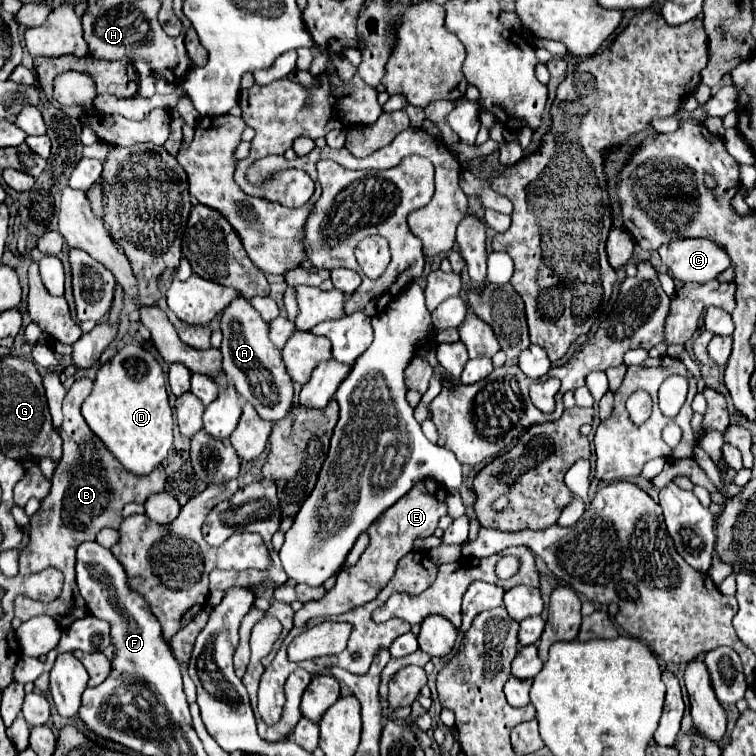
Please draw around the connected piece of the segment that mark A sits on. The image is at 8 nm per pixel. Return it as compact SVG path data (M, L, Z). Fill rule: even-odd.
M238 298L222 312L220 328L224 332L220 352L224 356L224 372L228 380L256 408L260 418L270 422L282 420L292 408L294 392L282 354L268 338L268 324L244 298Z

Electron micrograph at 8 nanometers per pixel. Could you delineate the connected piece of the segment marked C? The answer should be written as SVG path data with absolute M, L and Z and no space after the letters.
M678 238L662 244L658 254L680 282L710 282L732 266L726 250L708 238Z

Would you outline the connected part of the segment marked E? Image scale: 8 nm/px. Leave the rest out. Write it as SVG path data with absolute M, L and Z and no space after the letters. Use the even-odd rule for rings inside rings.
M420 480L406 496L402 496L394 506L390 506L388 510L384 510L384 514L372 524L372 528L366 530L366 534L370 536L370 542L364 550L364 554L360 556L358 564L352 568L346 568L338 574L338 580L334 584L332 590L328 590L328 594L322 600L312 600L306 602L302 606L302 610L296 612L294 616L294 626L302 628L310 618L316 616L332 616L332 614L344 614L360 604L372 602L378 592L390 582L390 578L396 572L396 564L402 556L406 556L410 550L414 550L414 542L420 538L428 538L434 534L434 530L438 528L438 520L442 516L448 514L448 506L446 506L446 496L448 490L432 480ZM380 528L388 528L388 532L378 532Z

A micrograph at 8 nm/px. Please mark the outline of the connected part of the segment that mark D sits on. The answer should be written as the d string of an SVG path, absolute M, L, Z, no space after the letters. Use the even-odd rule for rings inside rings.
M126 344L100 366L94 390L82 404L82 416L124 468L138 476L150 474L172 448L172 408L166 394L166 376L142 344Z

